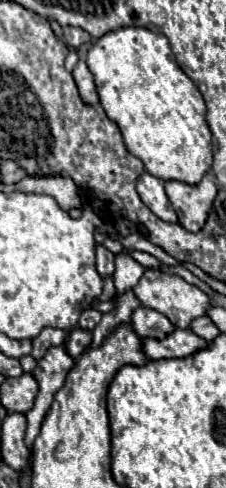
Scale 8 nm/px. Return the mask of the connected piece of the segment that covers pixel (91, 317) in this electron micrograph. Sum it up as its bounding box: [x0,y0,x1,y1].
[78,308,100,332]

